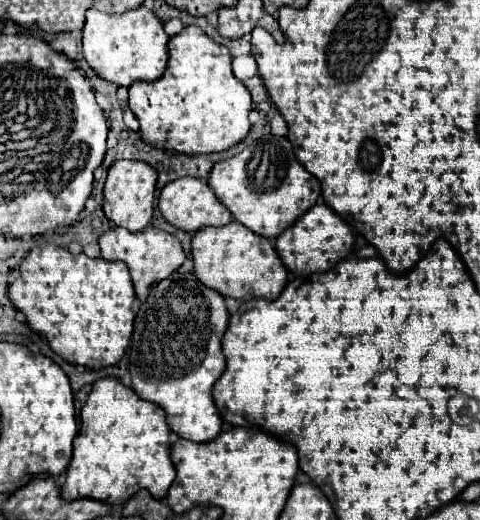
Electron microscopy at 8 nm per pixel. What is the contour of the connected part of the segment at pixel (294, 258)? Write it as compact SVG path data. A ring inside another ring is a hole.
M315 205L311 207L295 225L285 229L277 239L275 239L275 249L283 261L283 265L299 275L299 277L309 277L313 273L323 273L327 269L333 269L339 261L347 259L349 253L353 251L353 231L351 227L327 205Z

